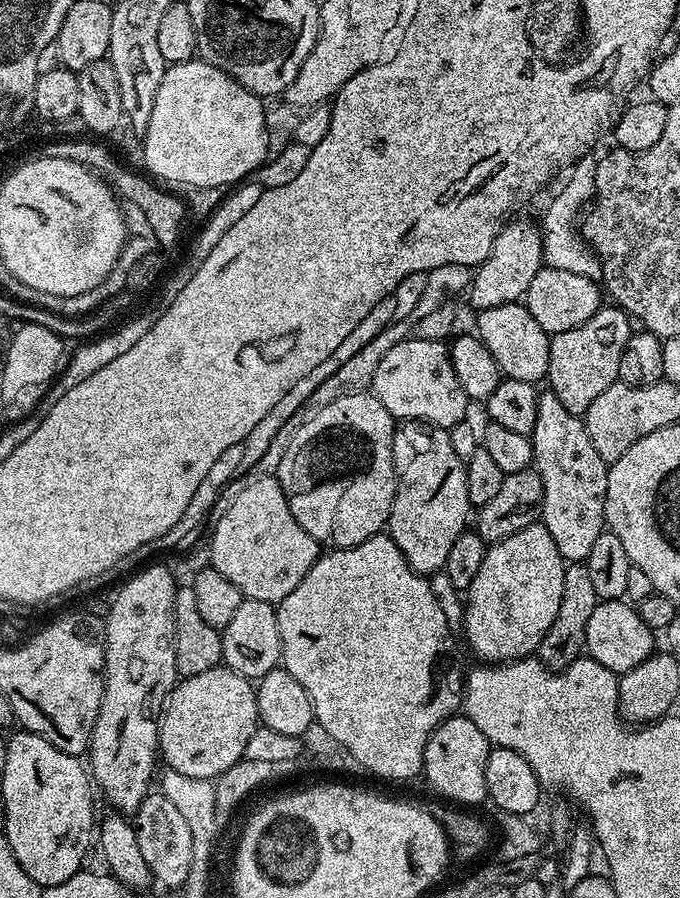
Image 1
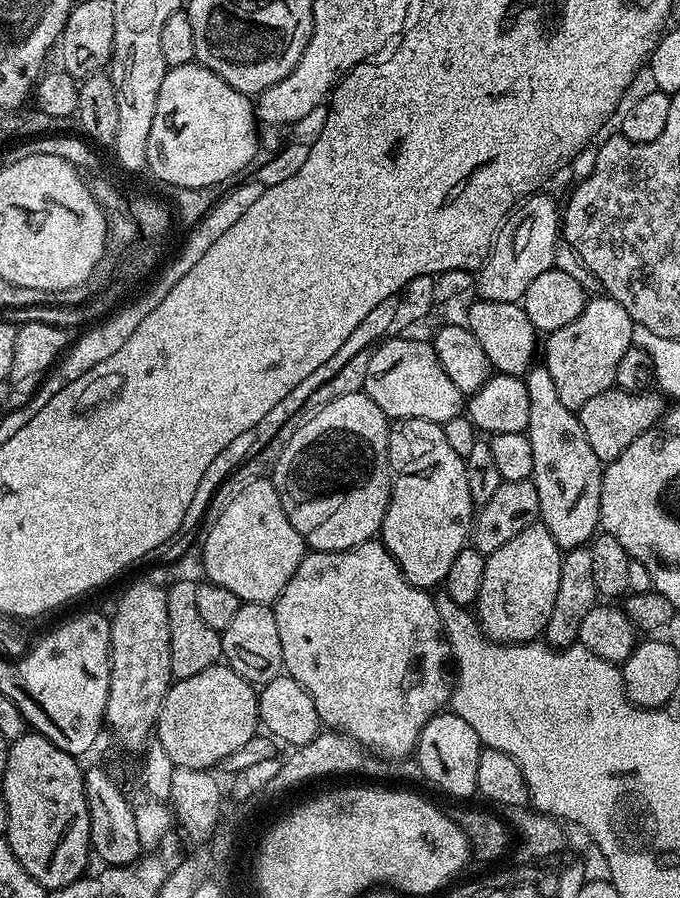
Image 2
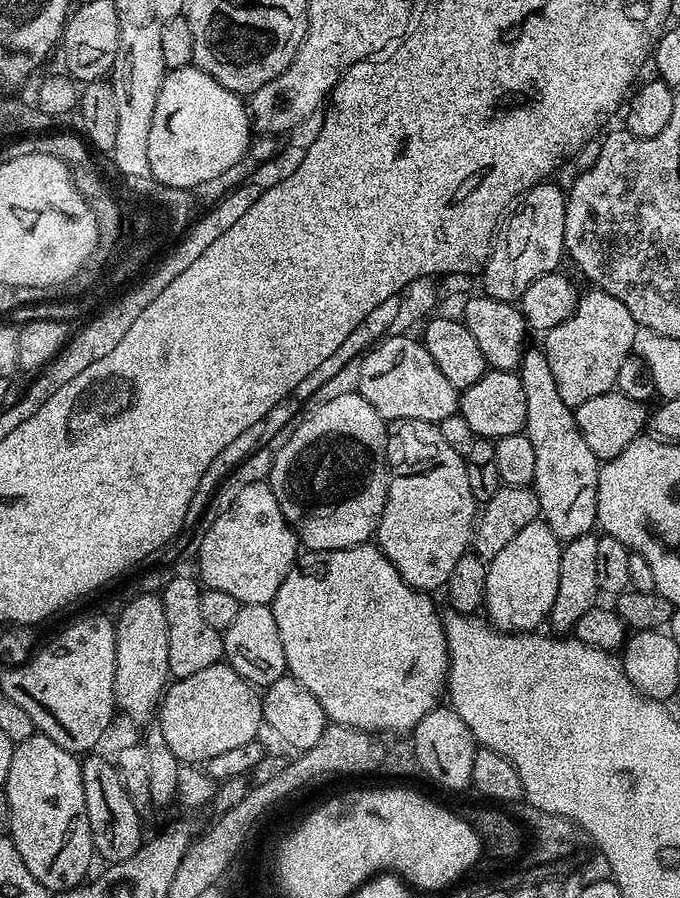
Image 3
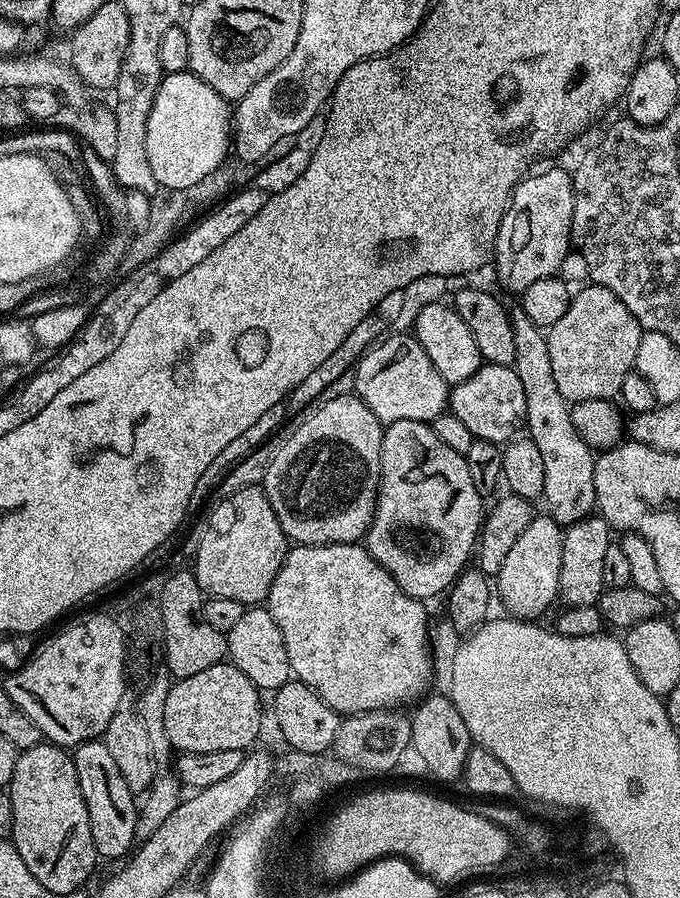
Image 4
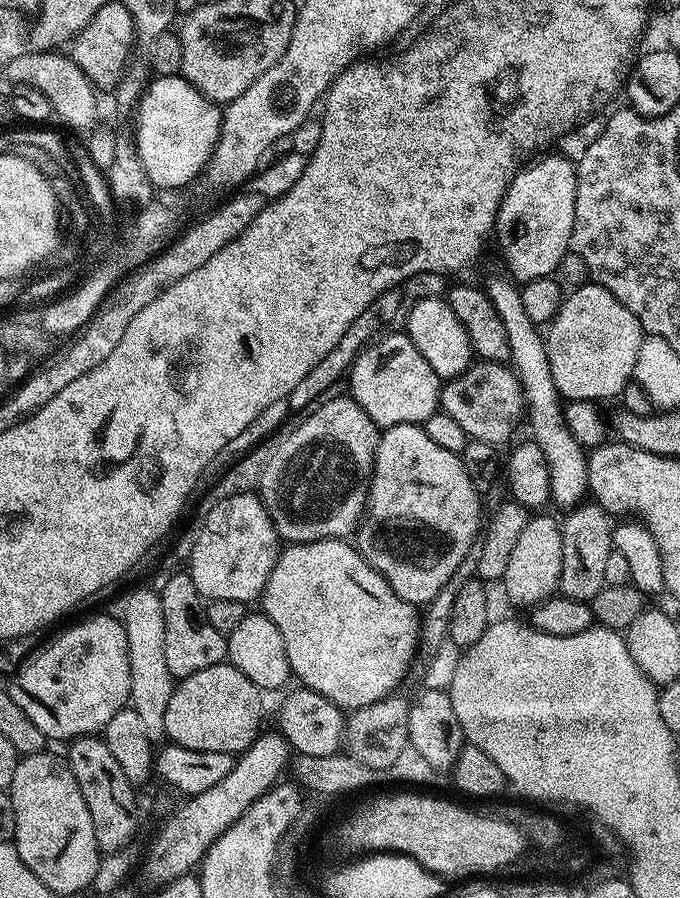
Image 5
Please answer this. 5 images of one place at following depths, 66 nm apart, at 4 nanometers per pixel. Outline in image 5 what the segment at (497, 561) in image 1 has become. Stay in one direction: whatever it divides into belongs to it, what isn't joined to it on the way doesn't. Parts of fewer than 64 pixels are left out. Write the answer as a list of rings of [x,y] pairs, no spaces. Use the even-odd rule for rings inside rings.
[[[544,514],[533,515],[526,522],[518,543],[514,545],[514,554],[510,554],[510,566],[506,566],[502,581],[509,598],[527,606],[535,606],[553,595],[560,587],[562,574],[561,521],[552,516],[540,515]]]

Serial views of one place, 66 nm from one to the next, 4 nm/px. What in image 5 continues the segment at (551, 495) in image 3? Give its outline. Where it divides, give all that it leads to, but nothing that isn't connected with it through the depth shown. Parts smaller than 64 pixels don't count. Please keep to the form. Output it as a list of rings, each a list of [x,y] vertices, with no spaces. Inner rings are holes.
[[[511,279],[492,280],[486,284],[490,302],[502,318],[502,327],[506,330],[506,339],[510,341],[510,367],[520,382],[526,403],[526,424],[532,427],[531,439],[546,454],[546,466],[550,470],[551,503],[561,504],[564,510],[571,510],[589,495],[588,458],[584,445],[570,434],[563,416],[562,397],[554,386],[554,374],[550,374],[548,345],[541,329],[530,322],[526,310],[522,307],[520,288],[514,286]]]

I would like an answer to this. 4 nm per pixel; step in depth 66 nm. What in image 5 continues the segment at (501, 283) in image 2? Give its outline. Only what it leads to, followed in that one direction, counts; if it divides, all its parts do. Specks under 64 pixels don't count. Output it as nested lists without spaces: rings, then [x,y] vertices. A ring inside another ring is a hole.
[[[543,156],[517,171],[516,177],[508,183],[496,214],[495,231],[500,232],[500,248],[512,271],[511,279],[516,282],[552,276],[555,268],[563,262],[564,255],[570,252],[576,201],[576,164],[564,164],[560,156]]]

